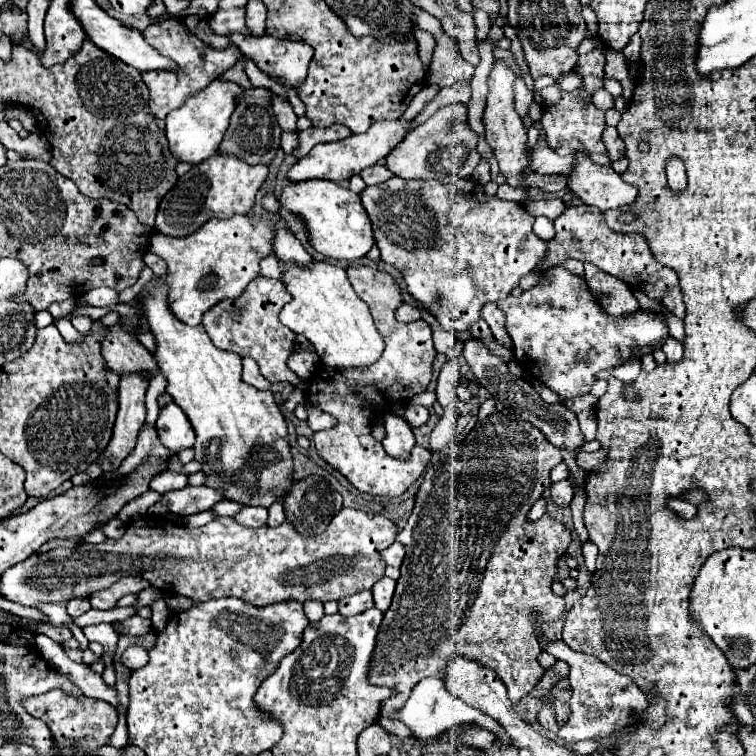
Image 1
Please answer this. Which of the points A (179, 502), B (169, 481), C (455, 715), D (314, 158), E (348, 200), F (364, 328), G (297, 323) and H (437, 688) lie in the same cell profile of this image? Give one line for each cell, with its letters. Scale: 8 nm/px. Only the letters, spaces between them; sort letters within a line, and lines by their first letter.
A
B
C H
D
E
F G

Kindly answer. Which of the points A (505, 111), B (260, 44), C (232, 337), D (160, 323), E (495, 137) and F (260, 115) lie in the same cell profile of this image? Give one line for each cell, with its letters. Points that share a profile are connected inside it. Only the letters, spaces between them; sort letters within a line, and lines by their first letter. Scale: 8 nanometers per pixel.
A E
B
C
D
F

